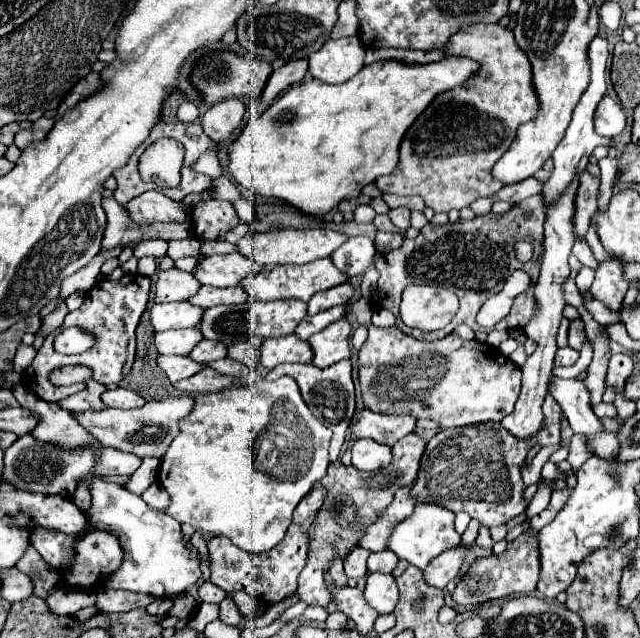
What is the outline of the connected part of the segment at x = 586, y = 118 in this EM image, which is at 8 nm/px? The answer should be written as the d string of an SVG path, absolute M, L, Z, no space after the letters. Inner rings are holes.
M593 38L591 44L589 44L589 70L591 70L591 82L589 82L587 90L581 94L581 100L579 100L579 104L577 104L575 110L573 110L573 120L571 120L571 124L569 124L569 128L567 128L563 140L559 142L559 146L557 146L555 152L553 152L555 170L551 172L551 178L545 182L545 190L543 190L545 206L547 206L551 200L555 200L555 198L565 190L565 186L569 186L569 182L575 178L575 174L579 174L579 172L585 170L585 162L587 162L587 158L591 156L593 148L597 148L599 144L609 146L609 148L615 146L613 138L599 136L599 134L595 132L595 128L593 128L593 118L595 118L597 104L601 102L601 98L603 98L605 92L607 92L607 80L605 80L607 58L609 58L607 40L605 40L605 38Z

